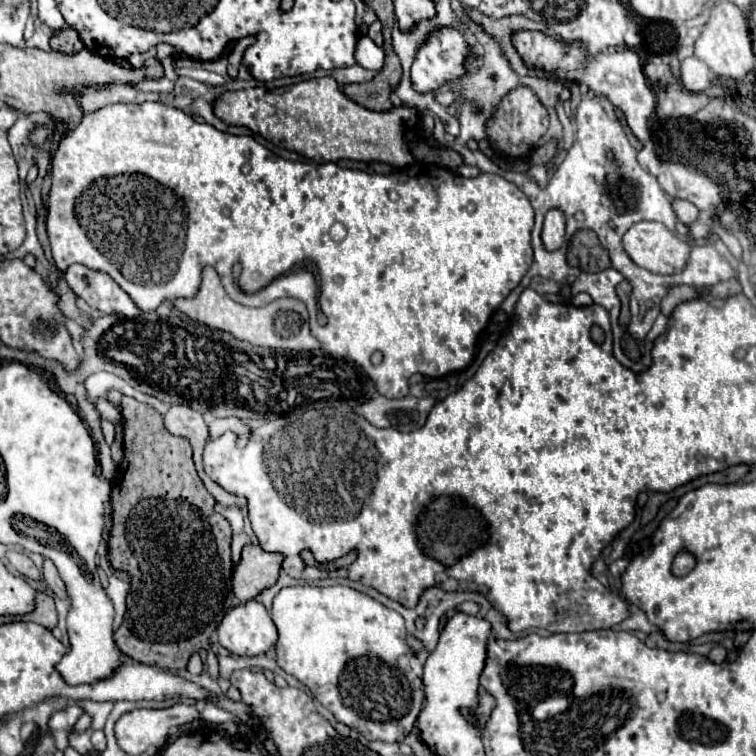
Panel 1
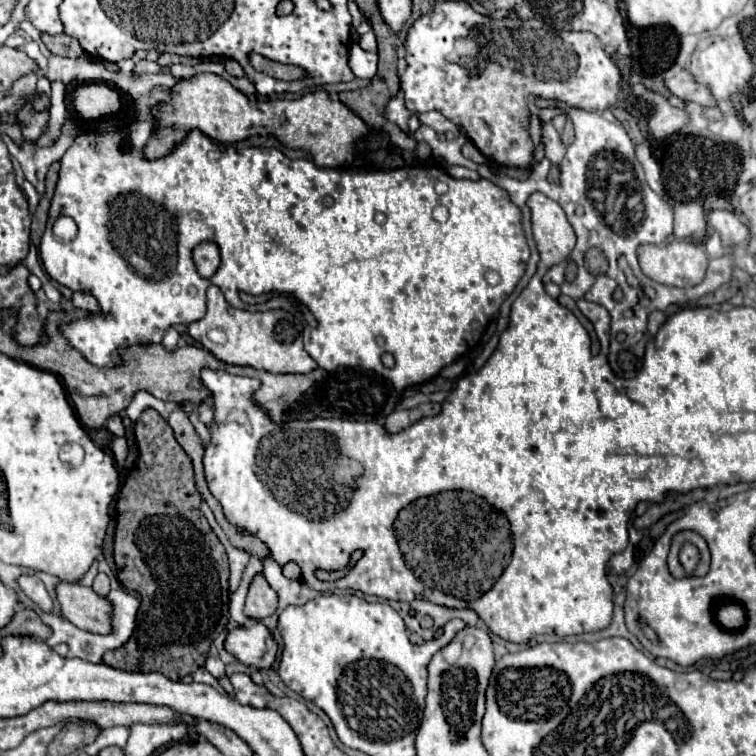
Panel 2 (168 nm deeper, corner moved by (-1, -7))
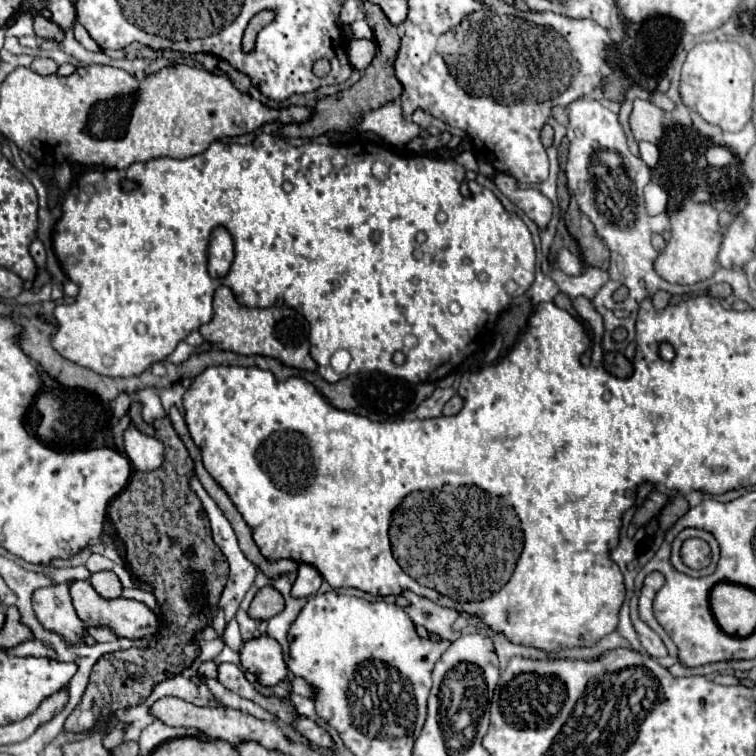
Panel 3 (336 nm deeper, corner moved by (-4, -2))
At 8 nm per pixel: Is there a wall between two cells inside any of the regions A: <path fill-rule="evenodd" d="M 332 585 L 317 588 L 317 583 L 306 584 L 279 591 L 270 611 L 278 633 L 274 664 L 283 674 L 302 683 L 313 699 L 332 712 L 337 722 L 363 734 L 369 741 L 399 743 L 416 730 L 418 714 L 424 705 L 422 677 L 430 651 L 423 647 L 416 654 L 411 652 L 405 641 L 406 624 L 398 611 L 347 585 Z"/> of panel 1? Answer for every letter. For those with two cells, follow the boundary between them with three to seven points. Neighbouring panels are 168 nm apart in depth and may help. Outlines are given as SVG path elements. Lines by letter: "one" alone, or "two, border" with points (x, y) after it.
A: one

